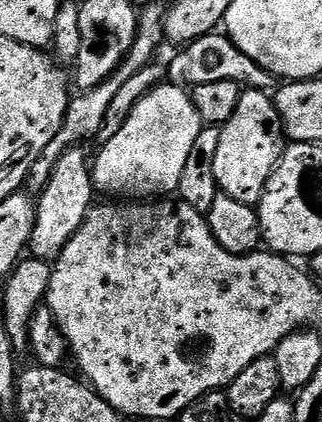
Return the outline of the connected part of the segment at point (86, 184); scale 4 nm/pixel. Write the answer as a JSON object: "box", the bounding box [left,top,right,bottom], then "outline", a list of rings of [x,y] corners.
{"box":[28,147,97,263],"outline":[[[73,147],[65,151],[50,179],[49,183],[43,193],[43,197],[36,202],[35,216],[33,219],[33,233],[29,236],[28,248],[33,249],[32,256],[38,261],[48,261],[50,263],[56,262],[57,258],[61,256],[61,252],[65,250],[65,245],[73,238],[74,235],[81,229],[81,225],[85,222],[86,217],[89,216],[89,211],[94,206],[97,192],[93,186],[92,172],[88,167],[87,161],[85,165],[85,153],[81,147]]]}

